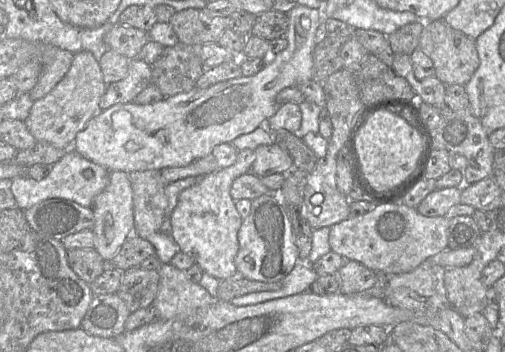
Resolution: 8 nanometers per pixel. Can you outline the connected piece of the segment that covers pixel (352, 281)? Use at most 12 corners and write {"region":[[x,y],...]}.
{"region":[[356,261],[338,271],[340,293],[365,293],[380,283],[377,273]]}

